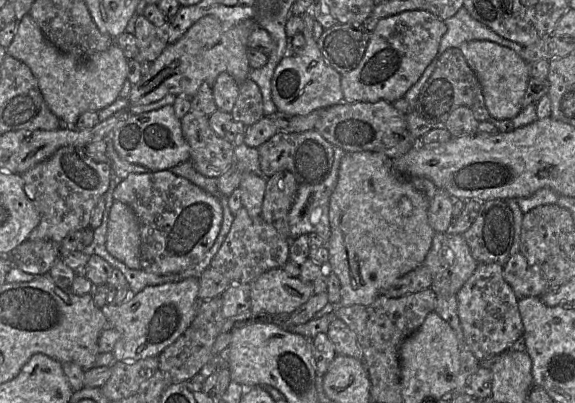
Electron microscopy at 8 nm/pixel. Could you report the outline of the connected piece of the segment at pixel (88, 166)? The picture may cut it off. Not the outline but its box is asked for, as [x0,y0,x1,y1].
[21,146,111,243]

